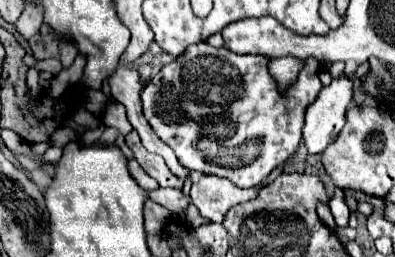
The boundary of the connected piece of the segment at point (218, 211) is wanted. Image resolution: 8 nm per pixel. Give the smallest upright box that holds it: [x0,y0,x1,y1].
[190,176,262,224]

